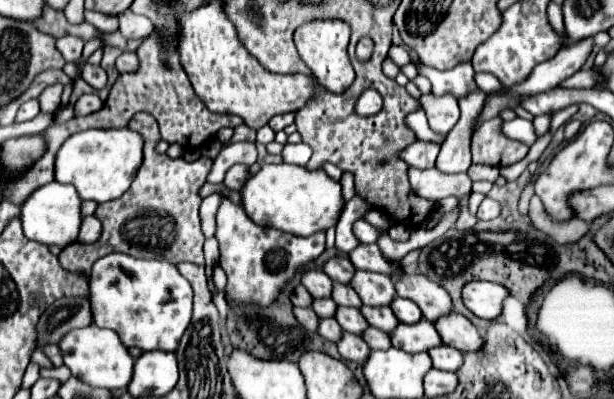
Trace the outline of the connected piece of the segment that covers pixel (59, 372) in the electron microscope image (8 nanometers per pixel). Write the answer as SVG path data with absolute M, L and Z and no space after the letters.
M67 366L41 368L40 370L40 377L57 378L57 380L61 380L61 382L65 382L69 376L71 376L71 372L69 372Z

